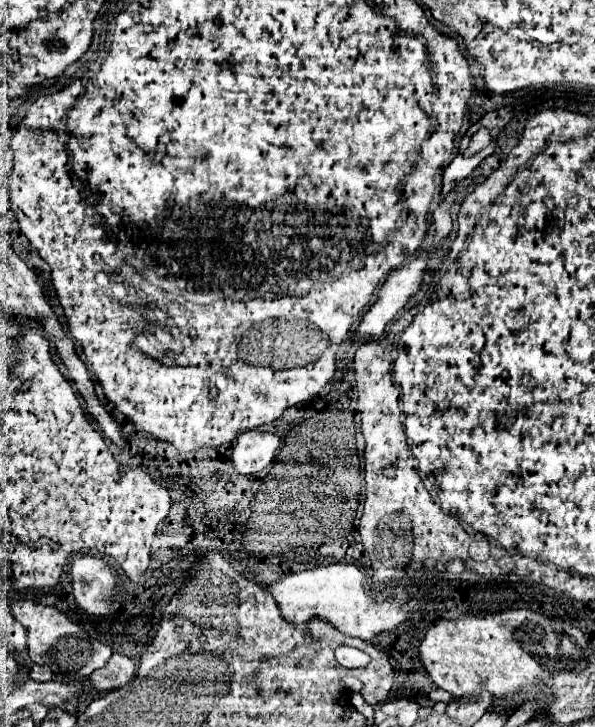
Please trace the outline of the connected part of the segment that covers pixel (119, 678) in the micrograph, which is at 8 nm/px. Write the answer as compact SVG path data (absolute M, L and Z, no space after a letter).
M115 652L109 658L105 668L91 674L91 684L93 684L95 692L107 692L107 690L123 688L125 684L135 680L135 672L137 672L135 662L129 656Z

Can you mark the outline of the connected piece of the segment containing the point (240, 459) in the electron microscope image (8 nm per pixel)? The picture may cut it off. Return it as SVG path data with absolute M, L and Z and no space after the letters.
M247 430L239 436L231 460L241 474L257 474L271 466L279 444L279 434Z

